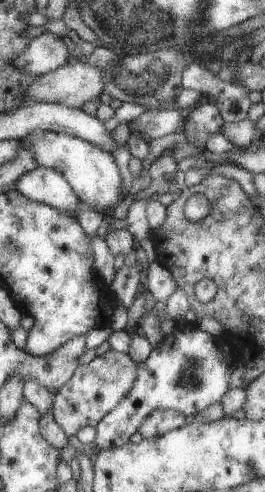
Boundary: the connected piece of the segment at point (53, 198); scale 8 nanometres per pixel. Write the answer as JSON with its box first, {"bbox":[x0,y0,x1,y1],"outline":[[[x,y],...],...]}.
{"bbox":[16,166,81,214],"outline":[[[38,166],[25,172],[17,182],[16,188],[26,195],[26,198],[56,207],[58,211],[76,214],[78,206],[81,205],[71,183],[60,171]]]}

